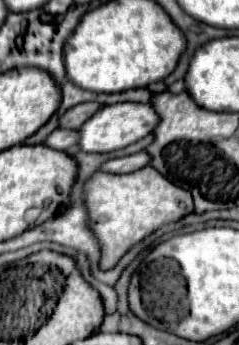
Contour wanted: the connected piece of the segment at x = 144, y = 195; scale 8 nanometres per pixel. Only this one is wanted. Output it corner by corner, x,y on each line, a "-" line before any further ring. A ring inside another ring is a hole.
145,166
131,174
95,172
83,188
83,202
89,218
89,228
101,250
99,268
111,270
133,244
155,232
159,226
189,214
189,202
193,200
187,190
177,188
155,168

